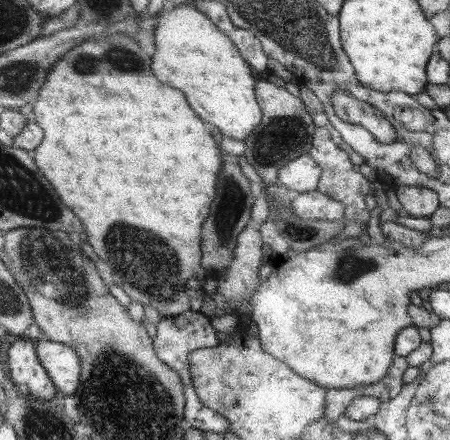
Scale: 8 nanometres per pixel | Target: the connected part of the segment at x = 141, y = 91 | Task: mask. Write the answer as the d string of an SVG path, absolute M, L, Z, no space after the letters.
M113 33L104 37L88 38L74 49L62 54L62 57L51 67L47 82L41 88L40 100L33 104L32 116L45 130L45 140L36 148L33 157L41 172L45 172L45 176L49 176L49 182L57 188L57 192L61 192L61 198L67 200L65 204L69 204L69 208L73 208L73 212L77 212L77 216L81 216L85 230L89 234L91 246L105 260L103 266L113 266L117 278L115 278L116 282L112 283L119 285L130 299L142 305L150 305L166 317L176 317L190 311L192 292L185 287L187 280L189 278L202 280L205 275L210 274L202 266L203 253L200 240L203 224L208 219L212 202L217 196L218 178L223 168L223 159L222 151L215 142L215 138L211 136L211 132L207 132L205 122L191 110L185 94L155 78L152 56L139 47L135 37L130 37L125 33Z

